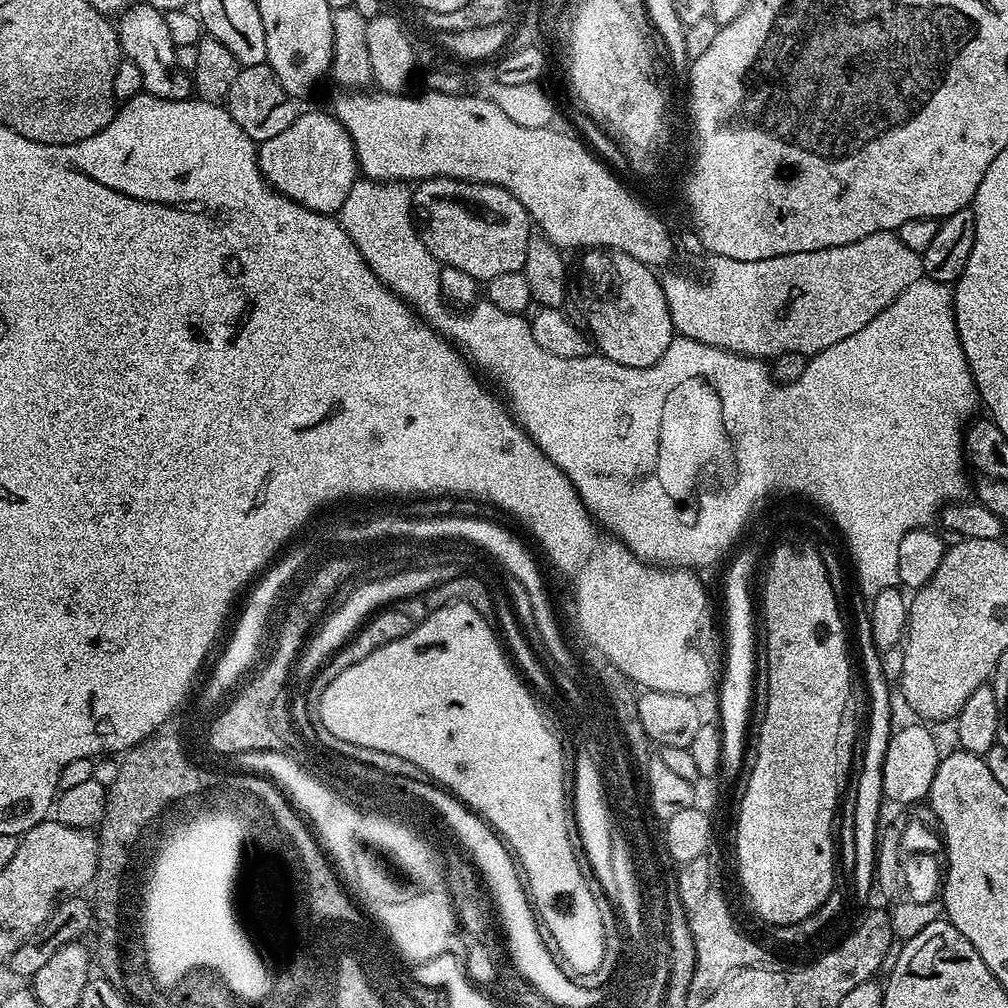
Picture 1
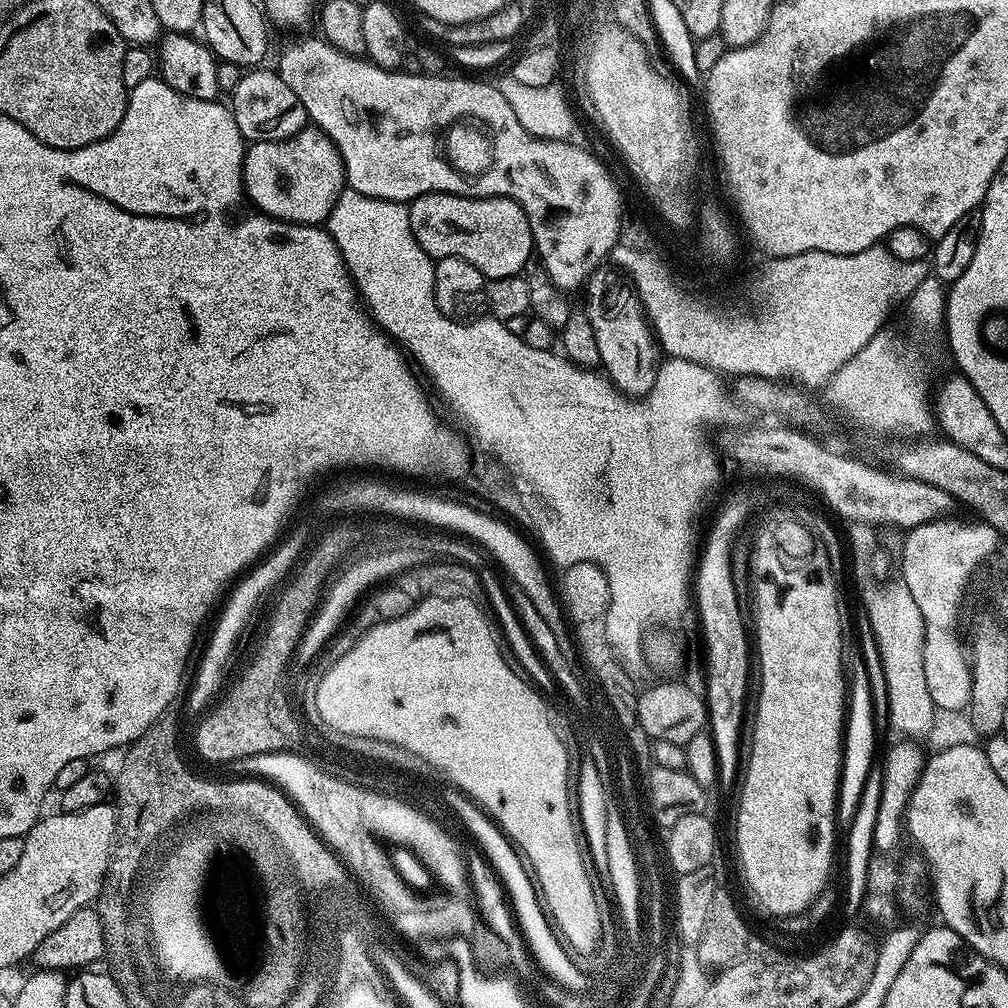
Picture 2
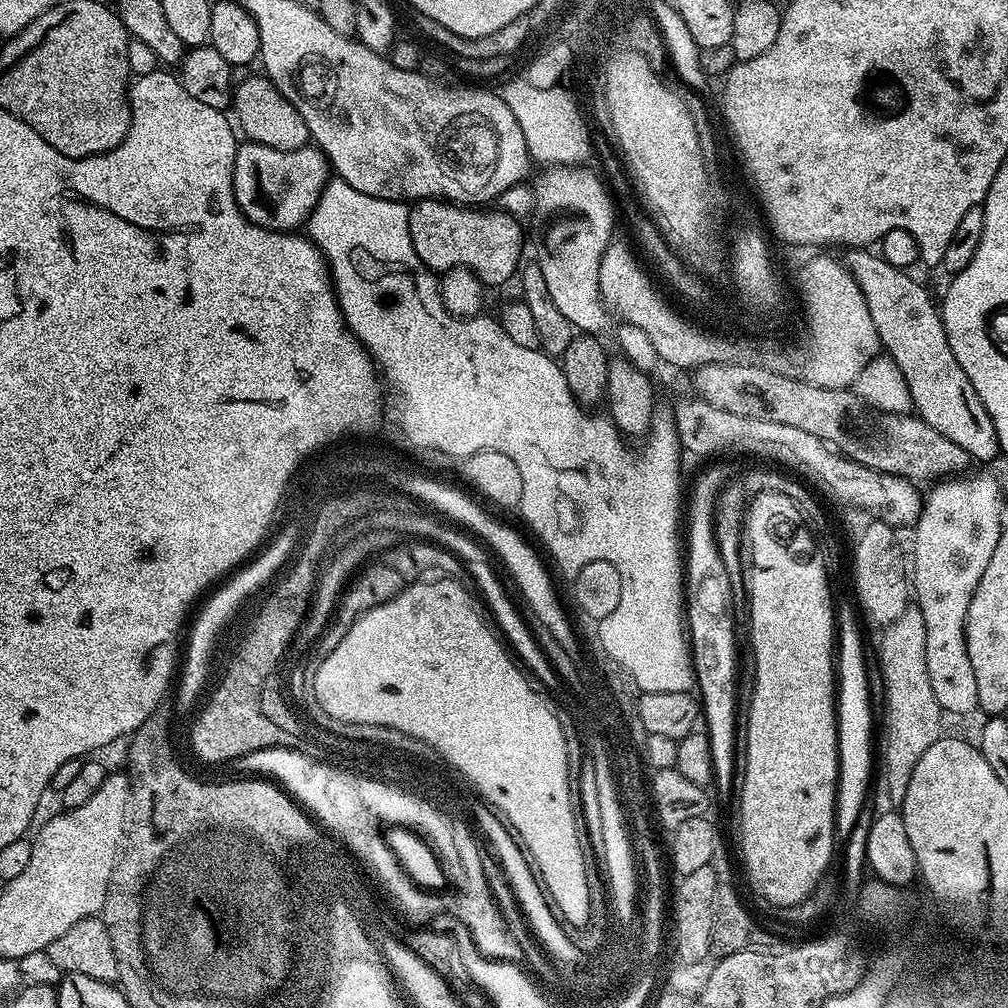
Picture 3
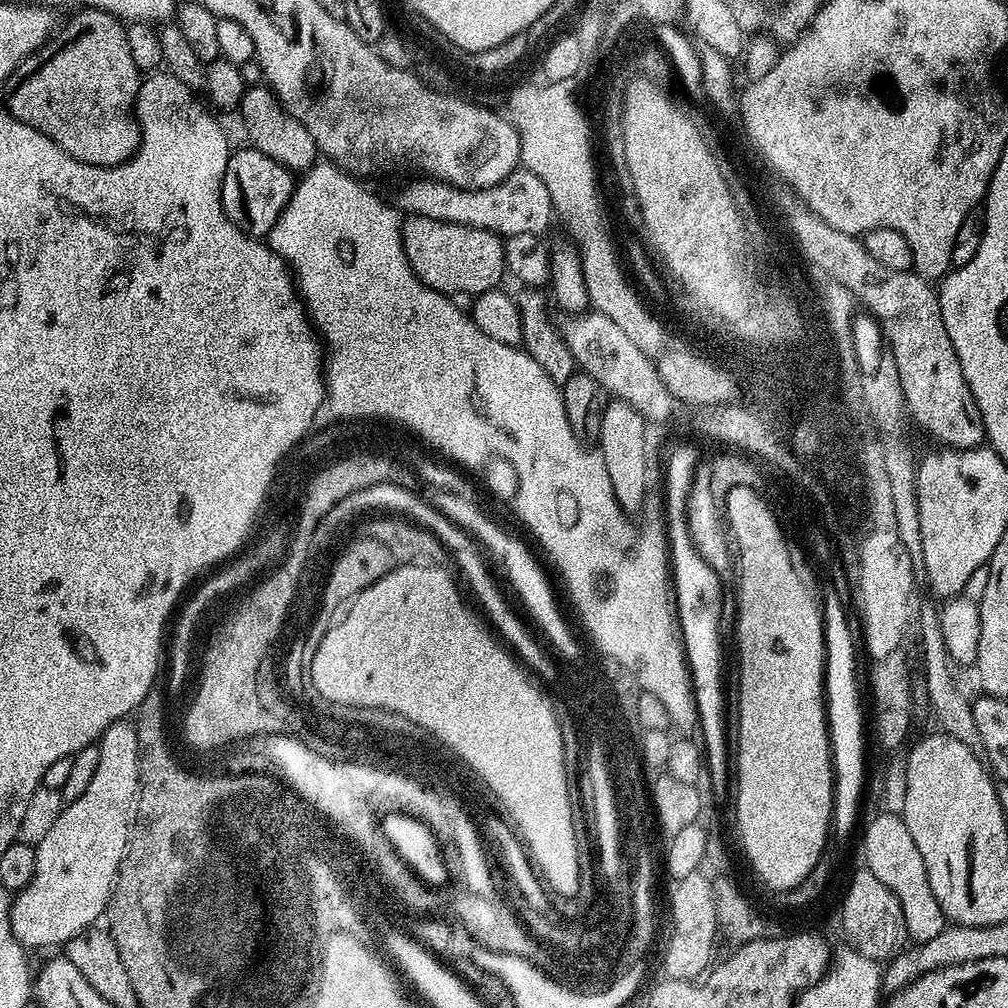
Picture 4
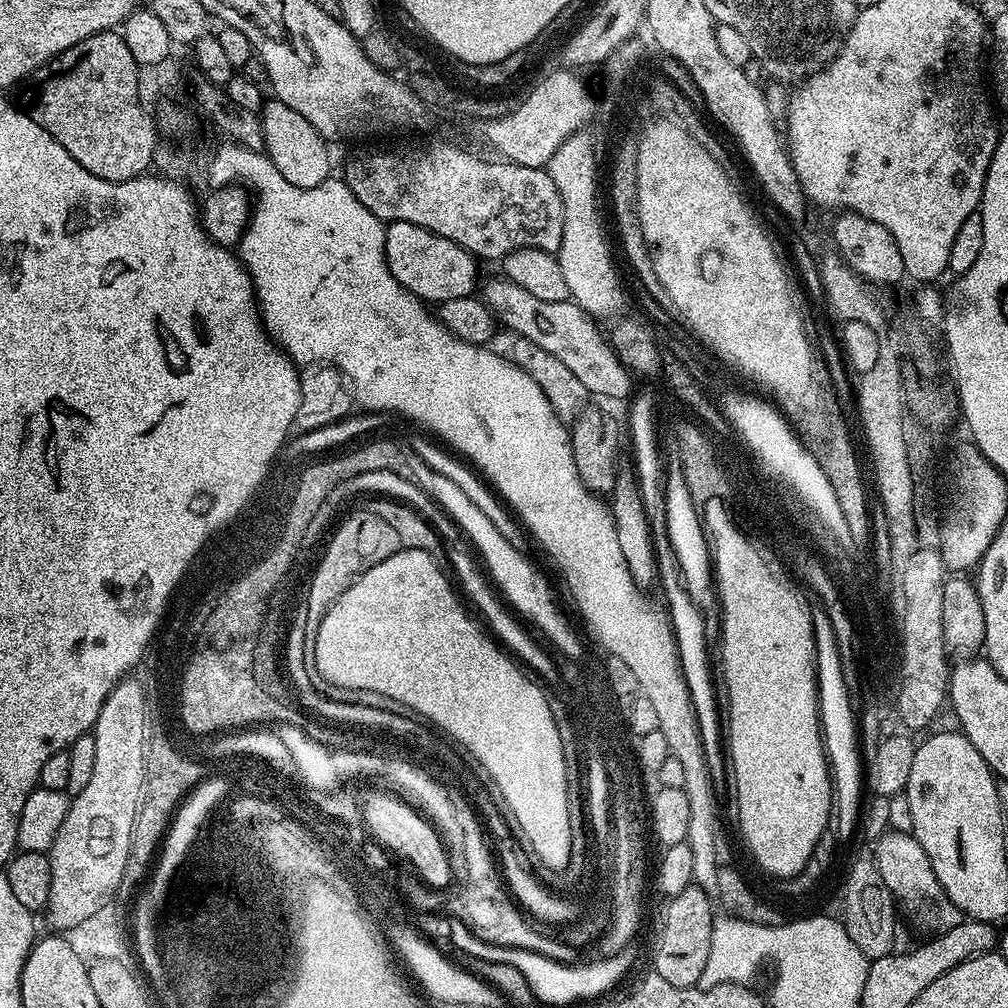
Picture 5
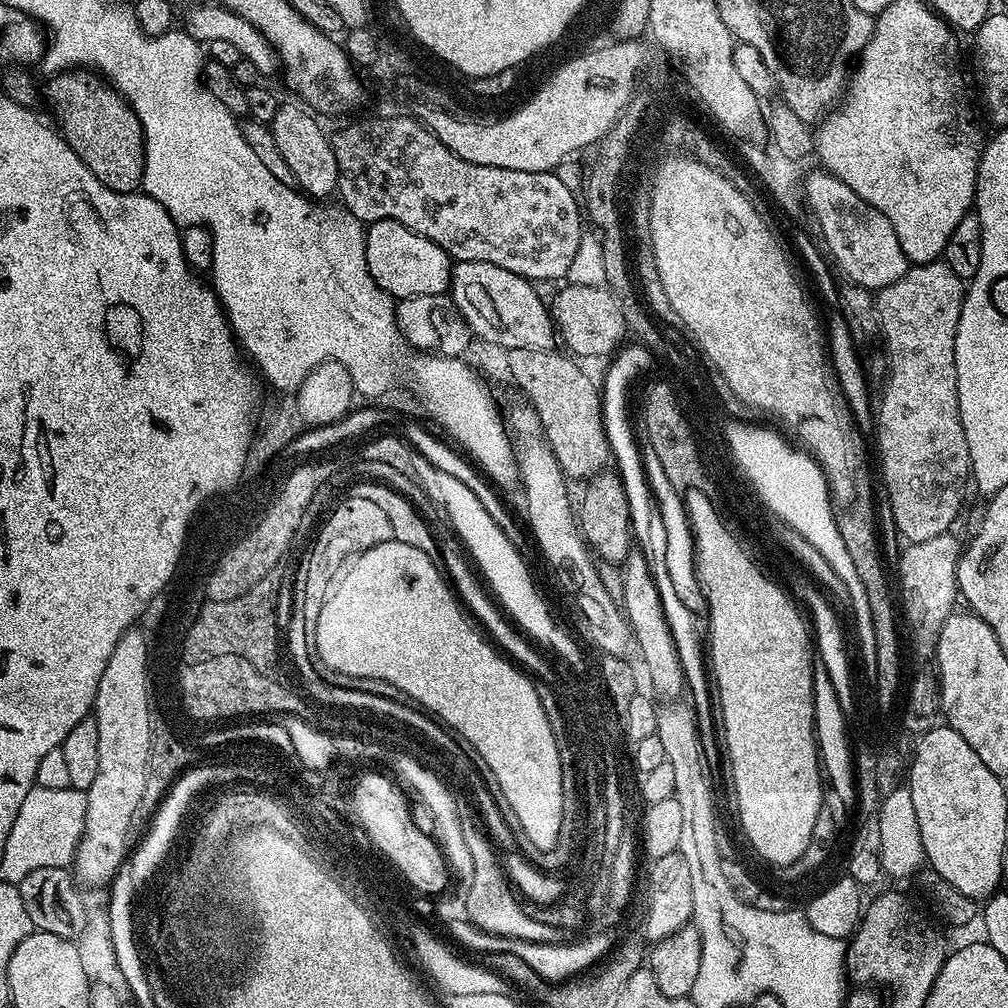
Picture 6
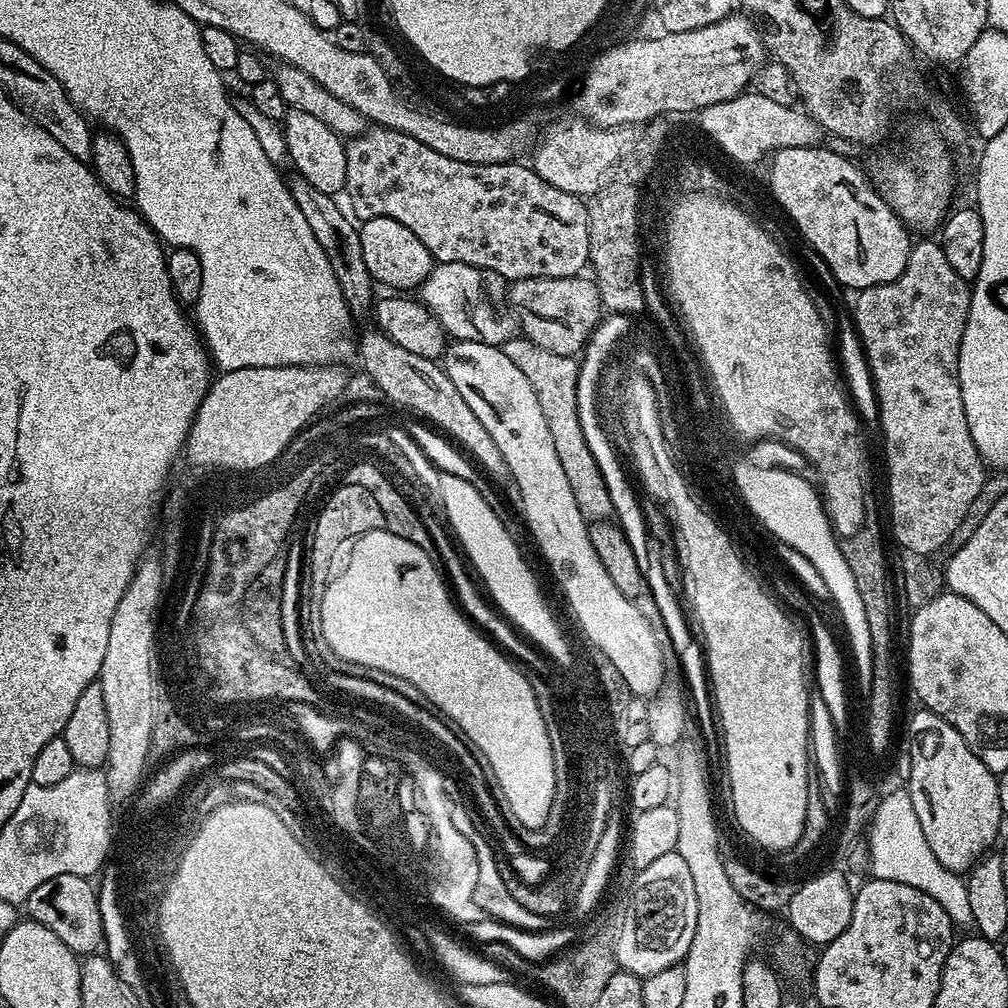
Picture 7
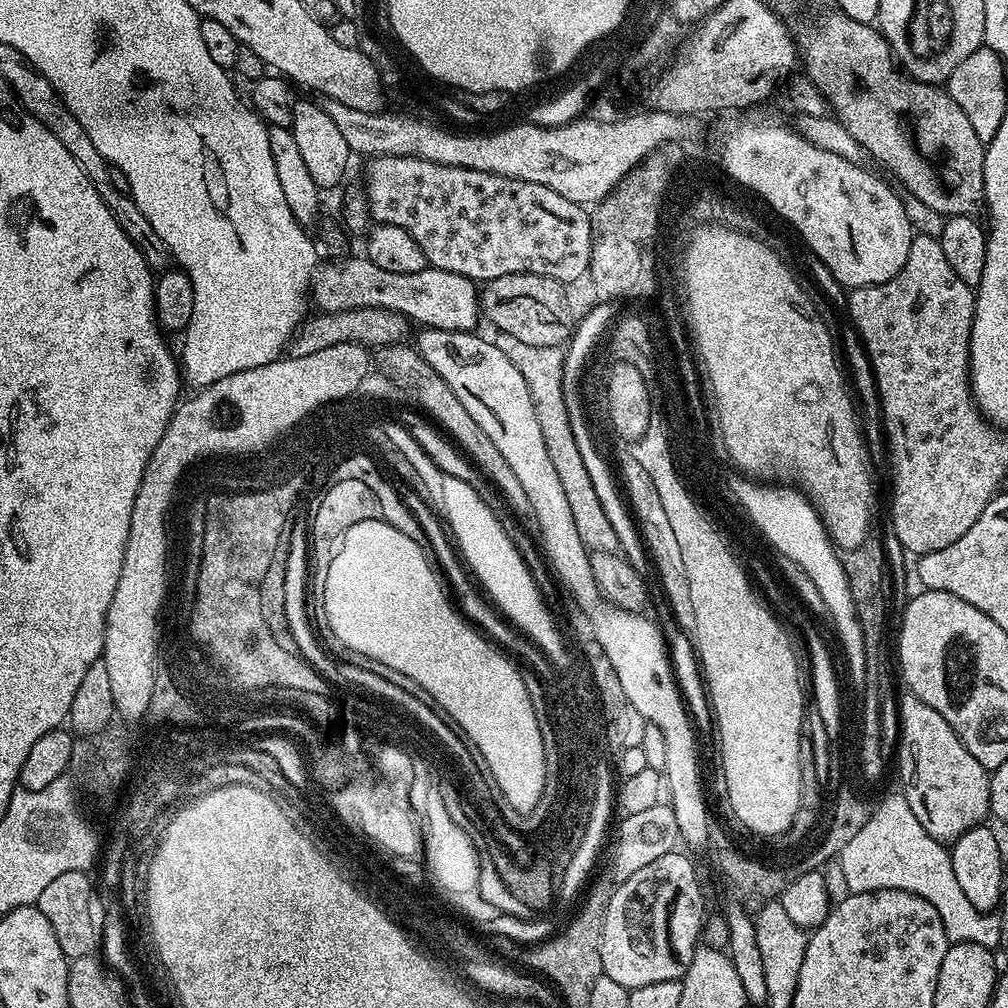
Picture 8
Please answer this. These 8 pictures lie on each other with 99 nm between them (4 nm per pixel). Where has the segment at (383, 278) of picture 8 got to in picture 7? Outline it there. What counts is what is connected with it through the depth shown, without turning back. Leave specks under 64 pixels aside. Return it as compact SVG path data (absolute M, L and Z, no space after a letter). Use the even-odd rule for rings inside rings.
M466 262L437 263L433 267L432 273L420 284L418 299L434 314L434 318L438 318L445 333L453 341L469 340L470 342L503 346L507 340L511 340L517 335L516 317L512 315L508 307L508 284L503 276L491 272L488 268L470 266Z

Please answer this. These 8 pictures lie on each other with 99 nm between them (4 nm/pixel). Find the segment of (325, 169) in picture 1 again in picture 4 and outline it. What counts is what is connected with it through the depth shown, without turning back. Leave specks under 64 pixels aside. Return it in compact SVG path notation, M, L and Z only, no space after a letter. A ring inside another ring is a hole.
M245 146L231 153L226 166L226 174L220 191L220 201L230 222L234 222L243 232L257 238L267 237L285 206L290 202L292 193L297 188L293 169L274 162L256 148Z

